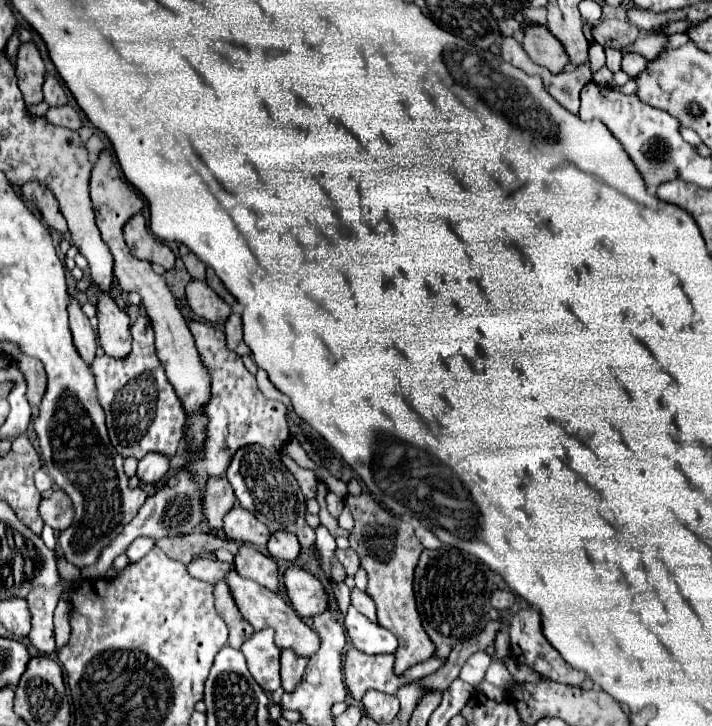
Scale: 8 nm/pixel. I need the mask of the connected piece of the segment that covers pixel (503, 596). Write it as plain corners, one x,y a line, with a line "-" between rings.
497,590
497,592
493,592
493,596
491,596
491,606
493,606
493,608
497,608
499,612
509,610
513,604
515,604
515,596
513,596
511,592

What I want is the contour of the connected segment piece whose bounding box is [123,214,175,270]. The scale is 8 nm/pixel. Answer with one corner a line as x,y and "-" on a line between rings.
135,214
123,226
123,236
129,246
129,252
139,260
149,260
151,264
161,264
165,270
173,268
175,256
169,246
155,240
153,234
147,230
143,214

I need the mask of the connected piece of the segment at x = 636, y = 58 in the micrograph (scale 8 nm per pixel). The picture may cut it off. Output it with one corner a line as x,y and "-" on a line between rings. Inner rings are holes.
627,44
621,49
623,54
621,70
625,70
629,76
633,76
633,78
635,78
635,76
643,70
643,66
645,66
645,64
649,64
649,60
647,60
647,58
643,58
641,54
632,52
632,47
633,44

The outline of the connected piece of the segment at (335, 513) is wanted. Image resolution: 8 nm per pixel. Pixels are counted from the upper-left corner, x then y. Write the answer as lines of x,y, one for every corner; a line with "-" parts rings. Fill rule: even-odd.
327,494
327,496
325,496
325,502
327,502
327,508
329,508
331,516
333,516
333,518
339,518
339,514
341,514
341,510
343,510
343,500
341,500
339,496
335,496
335,494

